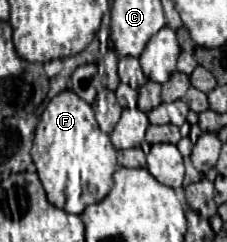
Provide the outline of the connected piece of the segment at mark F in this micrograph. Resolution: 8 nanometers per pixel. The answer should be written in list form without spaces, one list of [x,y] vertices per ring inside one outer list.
[[[69,89],[47,103],[35,129],[31,156],[47,199],[63,211],[79,215],[87,205],[99,203],[113,187],[117,149],[111,145],[109,135],[99,129],[91,105]]]

